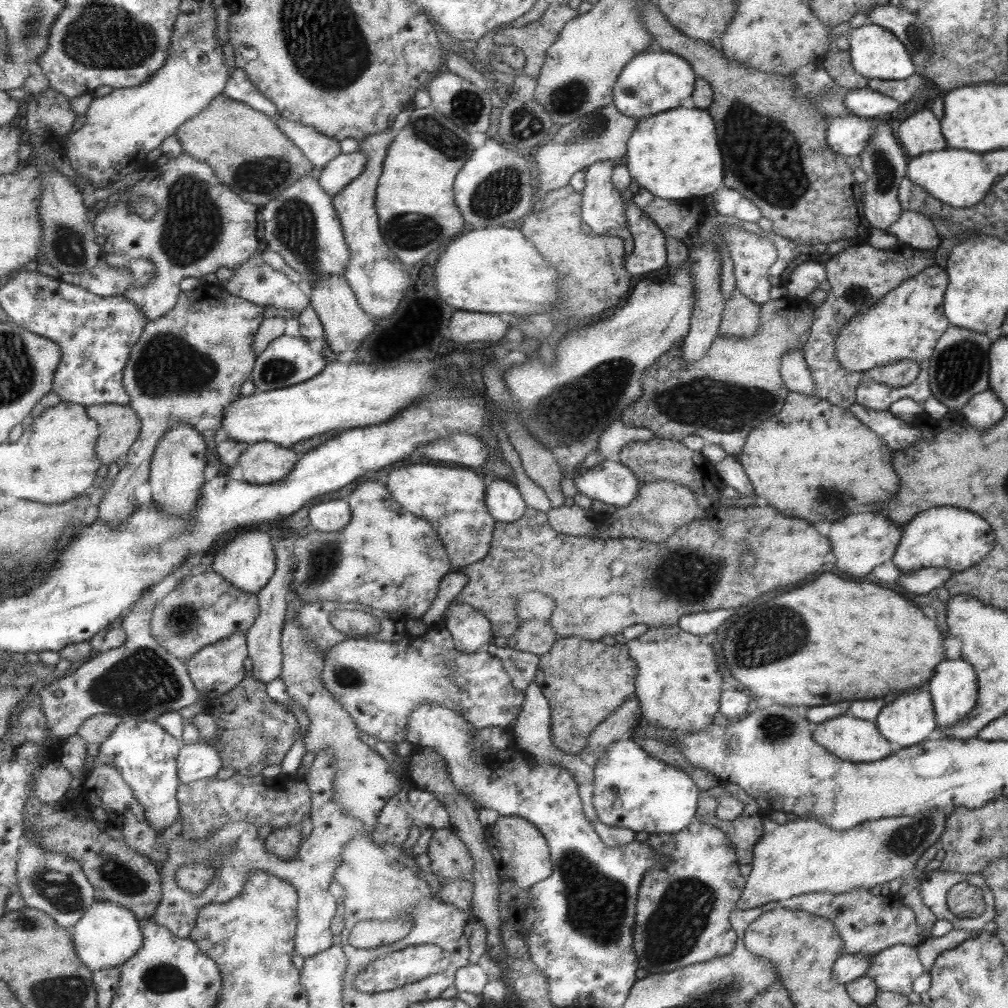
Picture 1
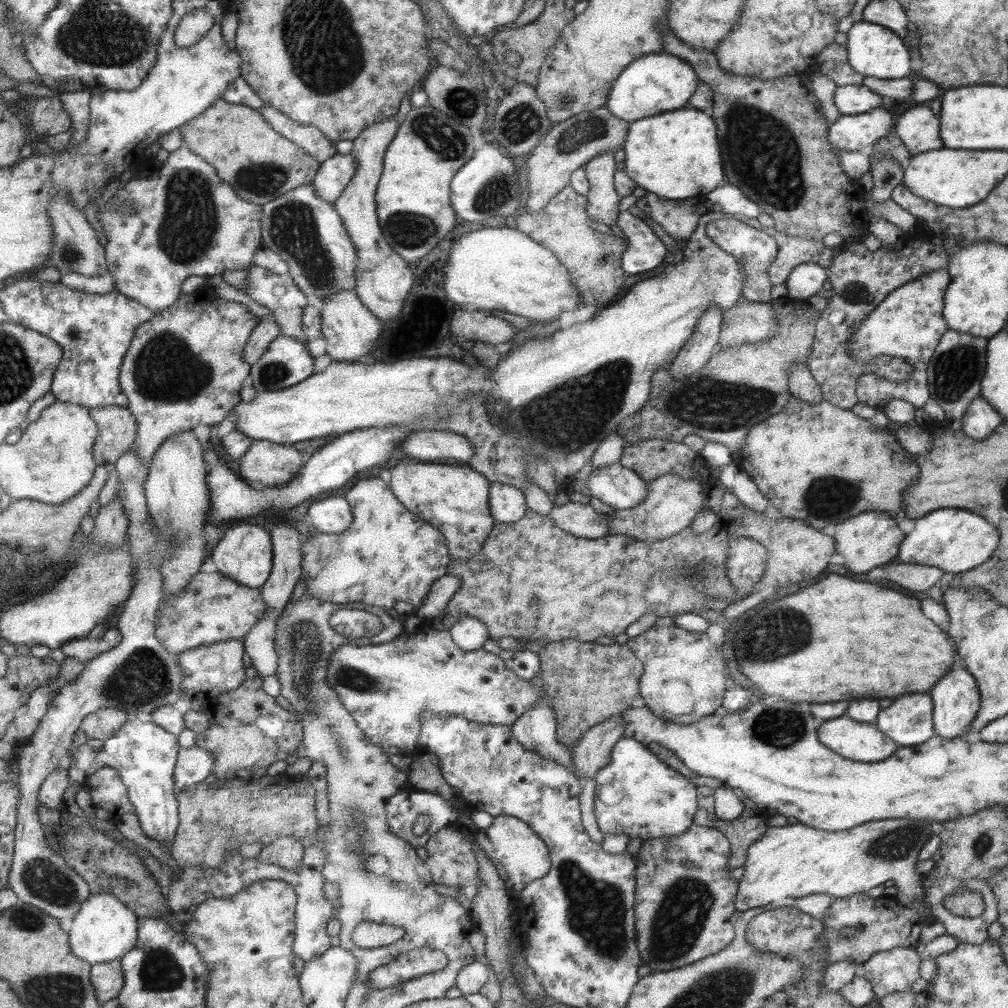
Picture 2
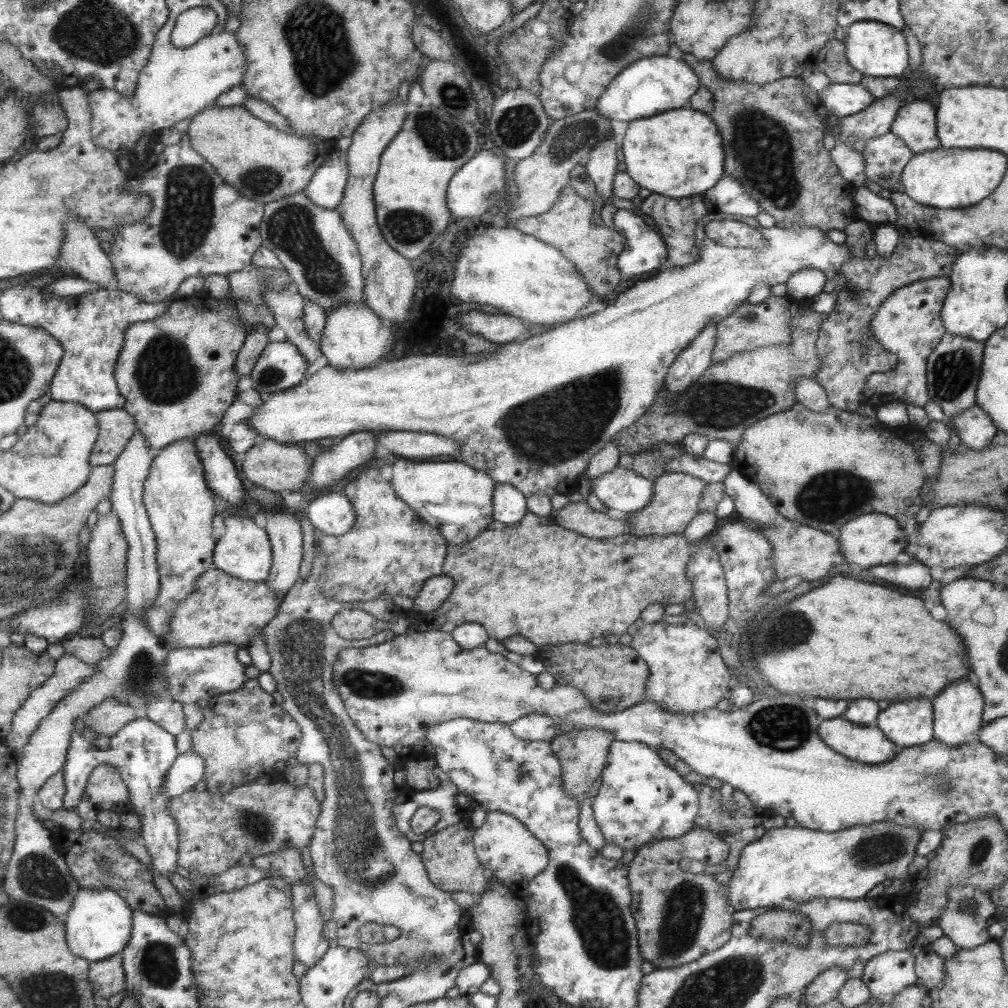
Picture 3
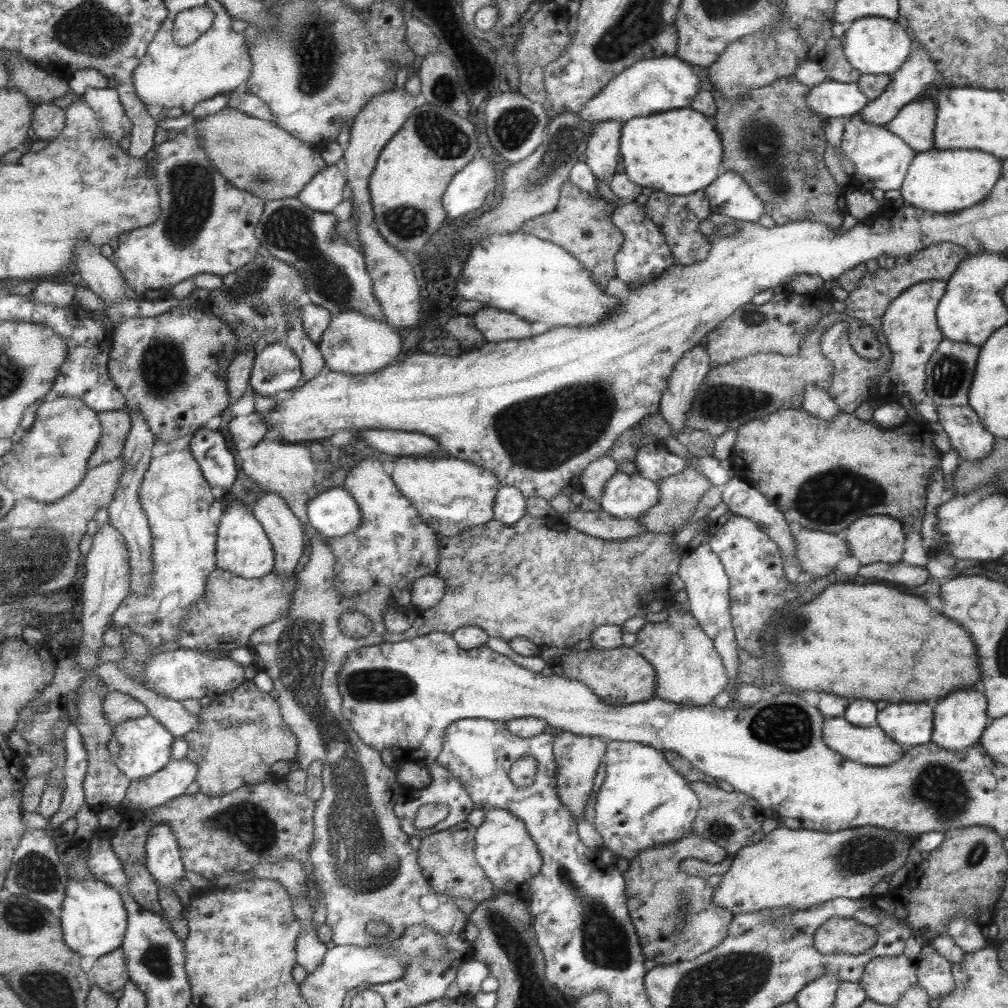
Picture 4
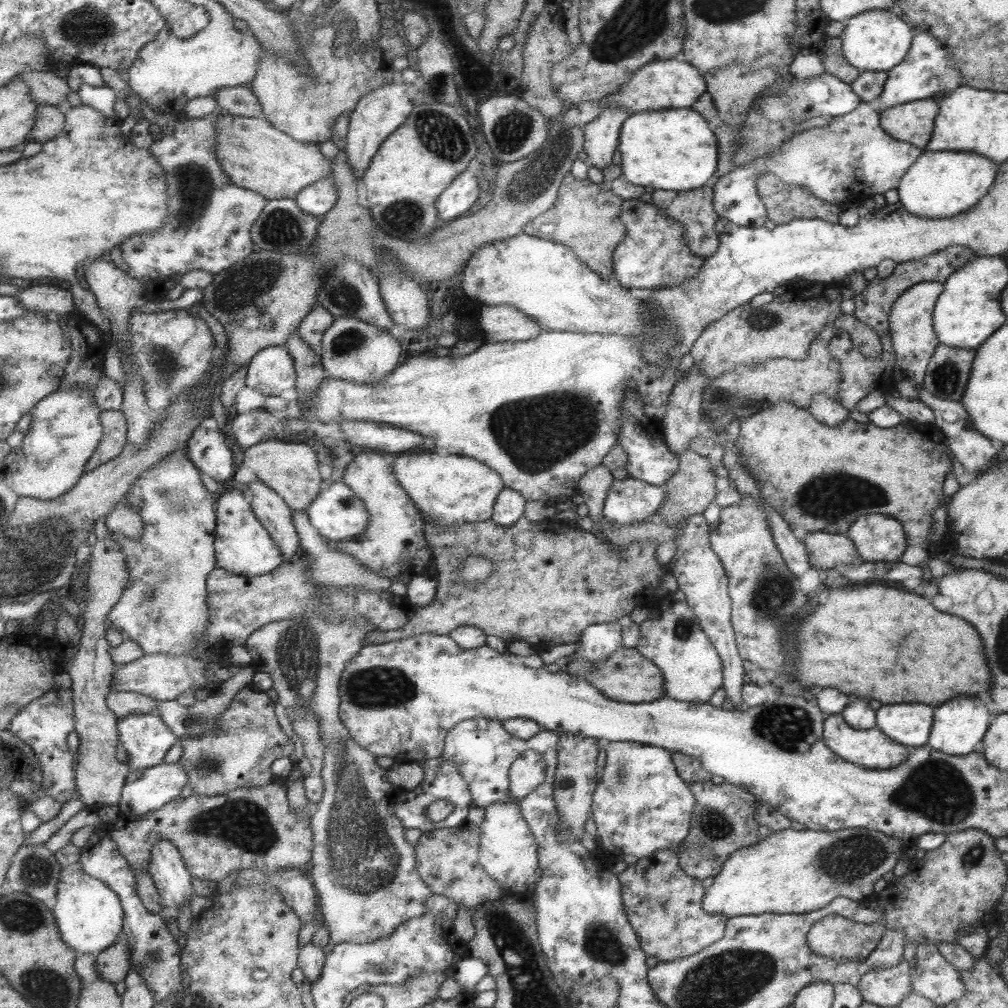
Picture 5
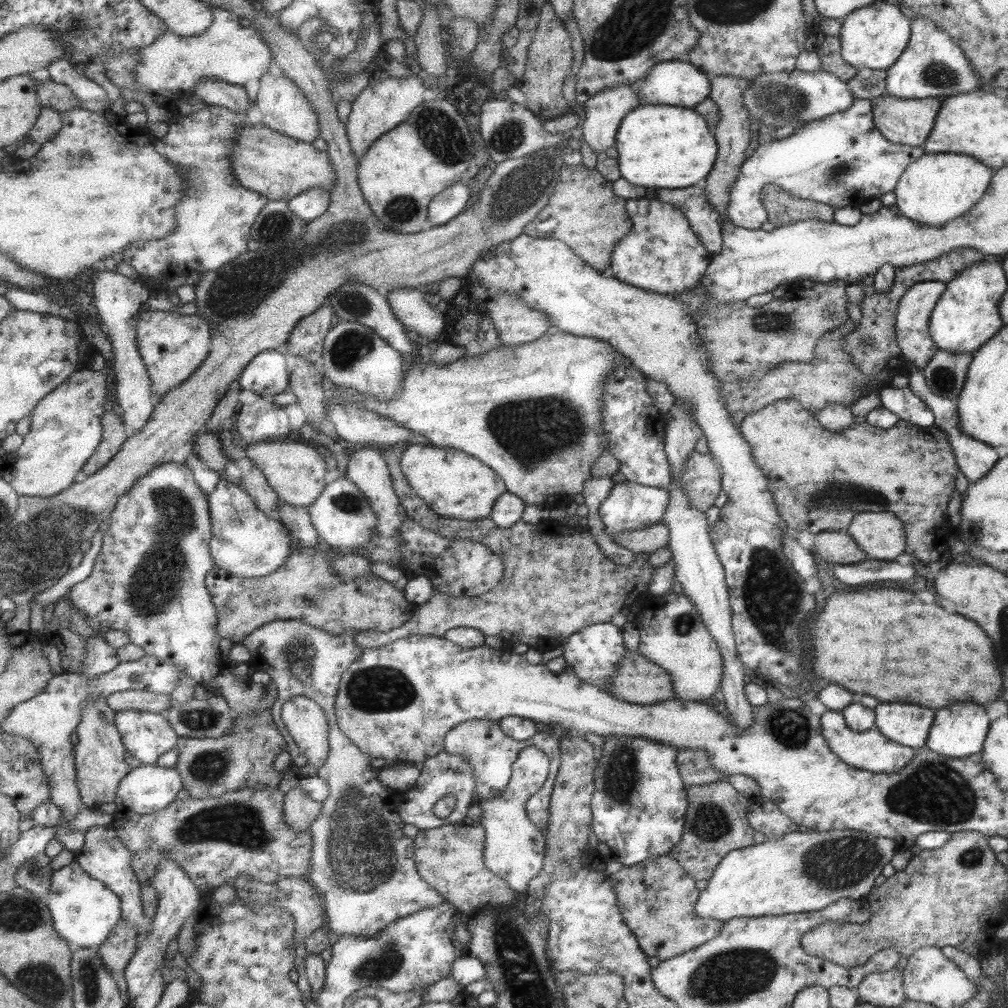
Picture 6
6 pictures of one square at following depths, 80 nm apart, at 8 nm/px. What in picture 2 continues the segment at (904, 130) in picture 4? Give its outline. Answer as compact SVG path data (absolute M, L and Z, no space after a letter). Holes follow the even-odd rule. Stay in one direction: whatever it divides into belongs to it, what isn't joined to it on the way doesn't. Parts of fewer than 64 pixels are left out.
M921 105L903 111L893 129L893 134L902 139L912 157L929 150L939 150L942 139L937 136L937 132L937 118L929 108Z

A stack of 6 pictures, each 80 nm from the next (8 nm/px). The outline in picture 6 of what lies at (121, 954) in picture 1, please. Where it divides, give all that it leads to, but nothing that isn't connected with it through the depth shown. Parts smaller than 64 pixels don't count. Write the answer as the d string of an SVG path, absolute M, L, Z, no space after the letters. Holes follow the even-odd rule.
M77 858L52 874L46 901L54 918L55 930L70 942L73 951L91 947L99 949L122 919L122 902L119 895L106 883L93 878Z

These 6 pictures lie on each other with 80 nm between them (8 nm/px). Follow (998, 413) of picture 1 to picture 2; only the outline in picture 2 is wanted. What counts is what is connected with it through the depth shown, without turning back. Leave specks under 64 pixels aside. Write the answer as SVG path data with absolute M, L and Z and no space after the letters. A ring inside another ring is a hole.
M978 396L965 409L960 431L973 440L983 440L990 436L1000 424L1002 424L1000 416L982 396Z

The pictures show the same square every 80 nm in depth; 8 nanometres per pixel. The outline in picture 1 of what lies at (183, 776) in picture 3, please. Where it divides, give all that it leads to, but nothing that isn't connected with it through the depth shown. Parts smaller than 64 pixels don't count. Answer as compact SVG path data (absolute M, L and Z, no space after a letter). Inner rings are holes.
M209 742L185 745L178 756L178 774L181 785L212 778L223 769L223 757Z

